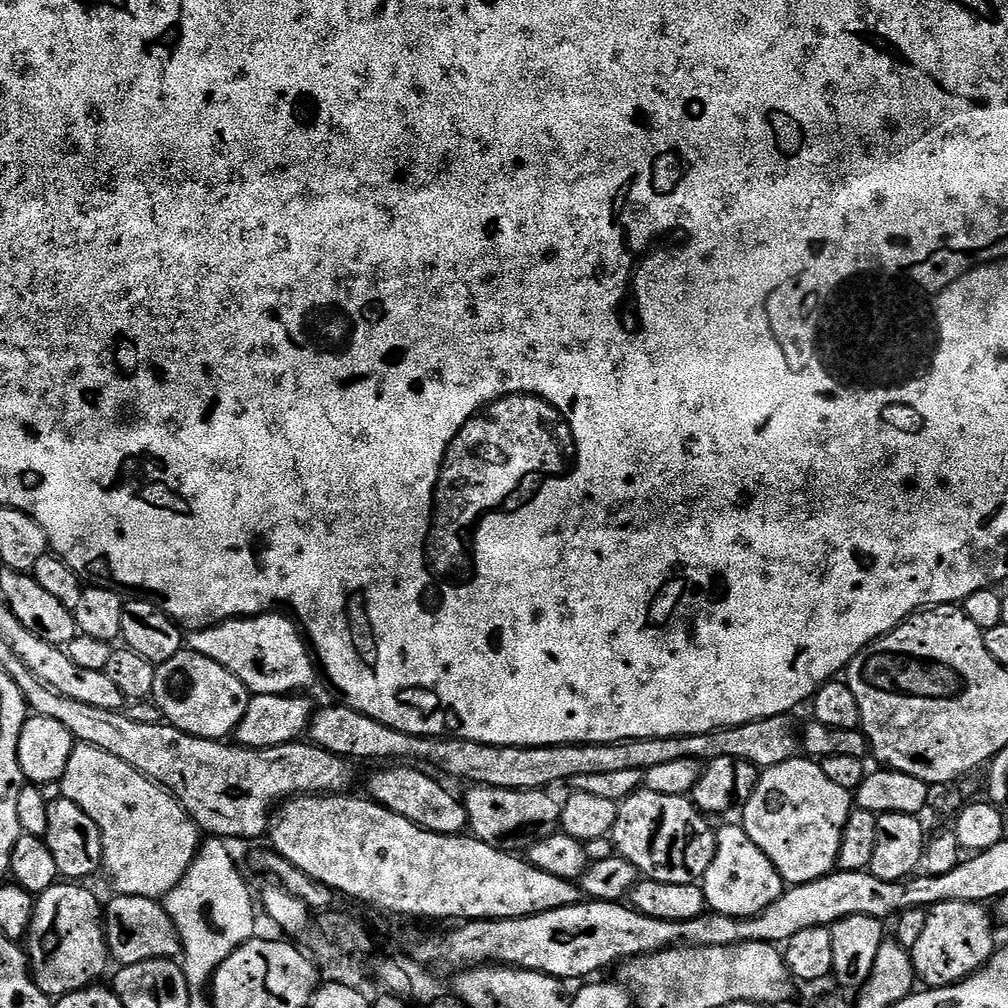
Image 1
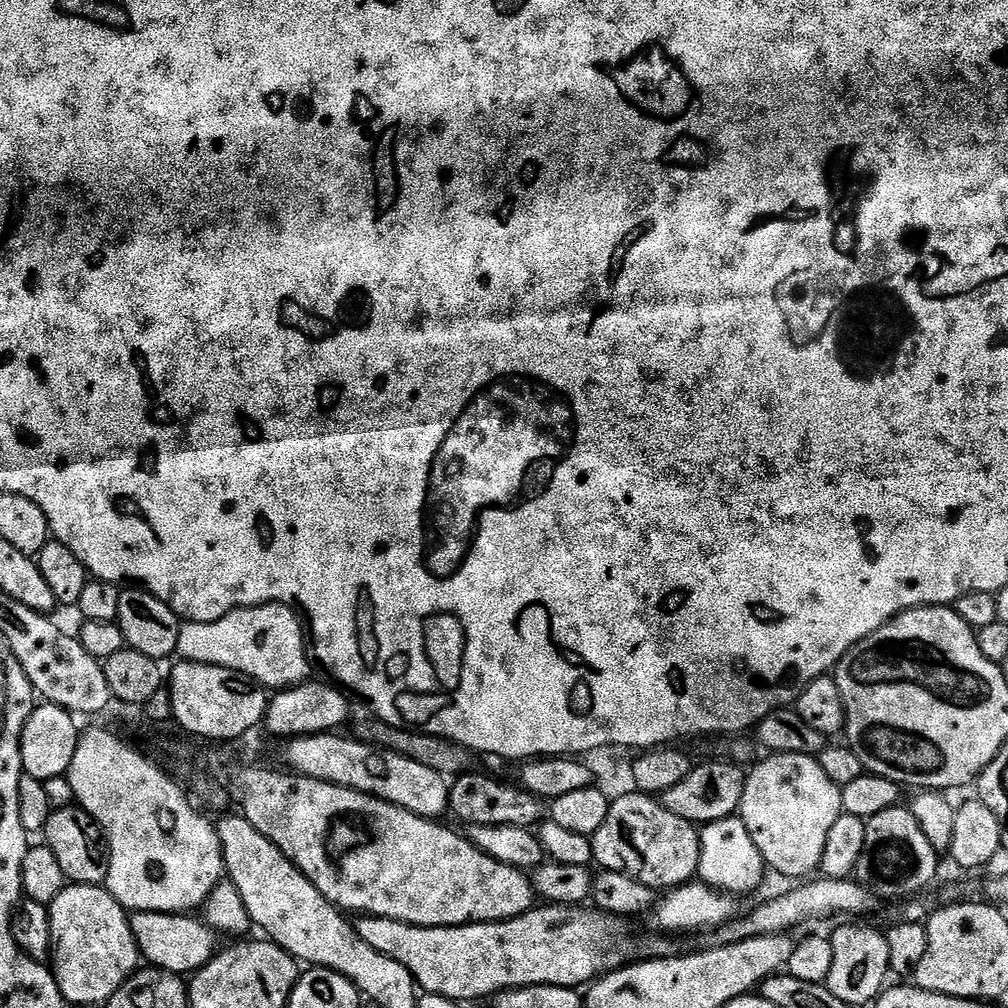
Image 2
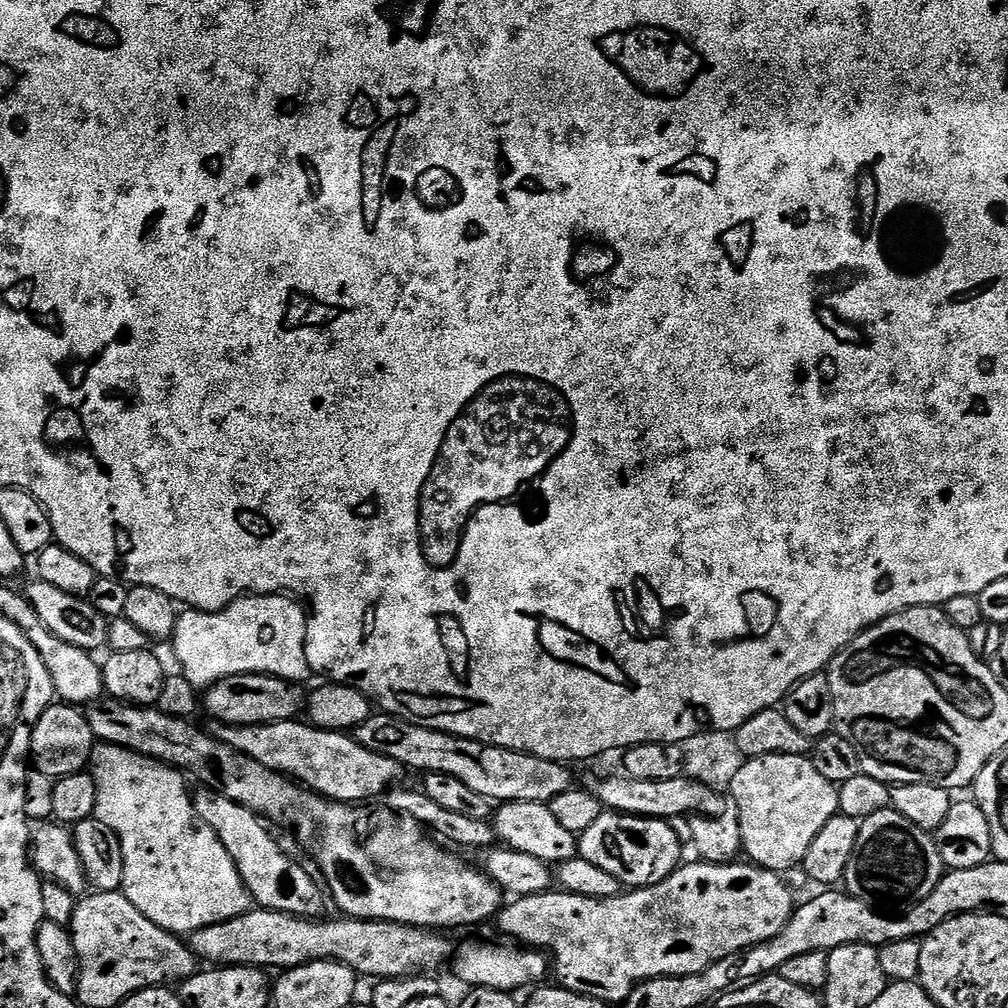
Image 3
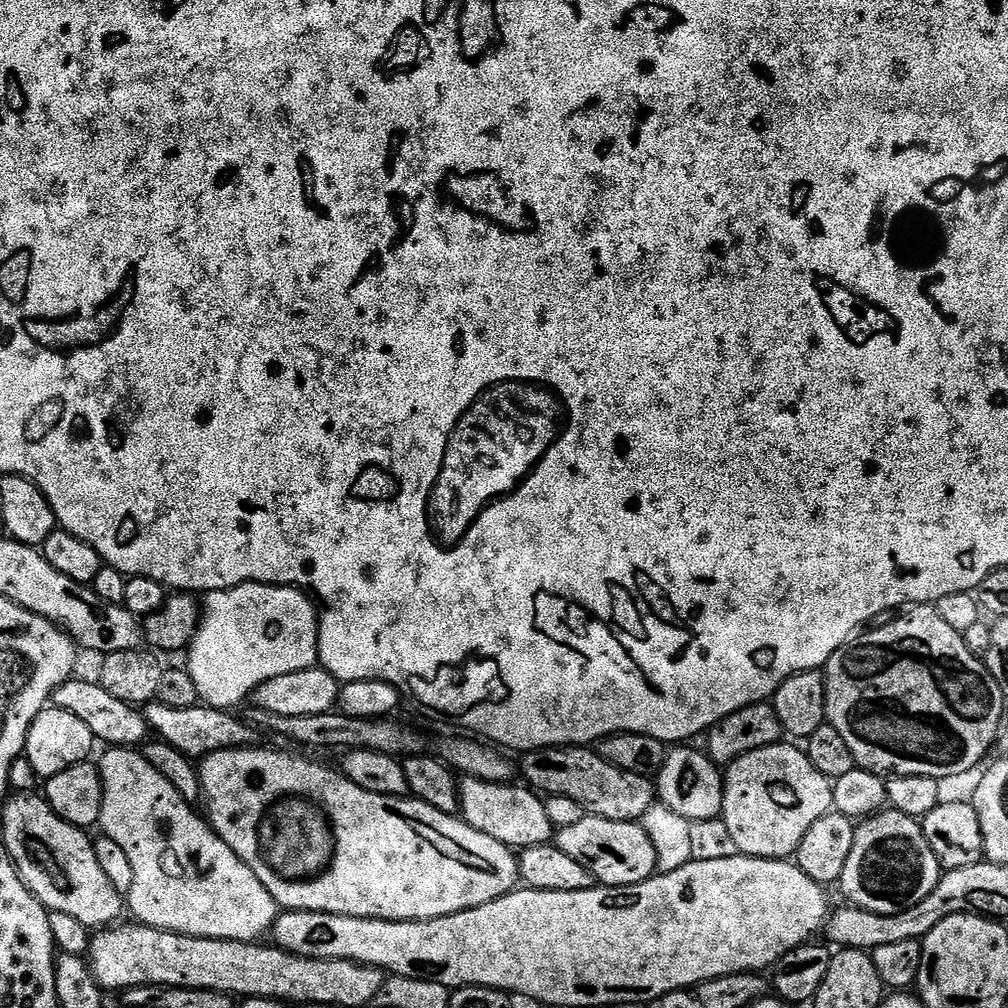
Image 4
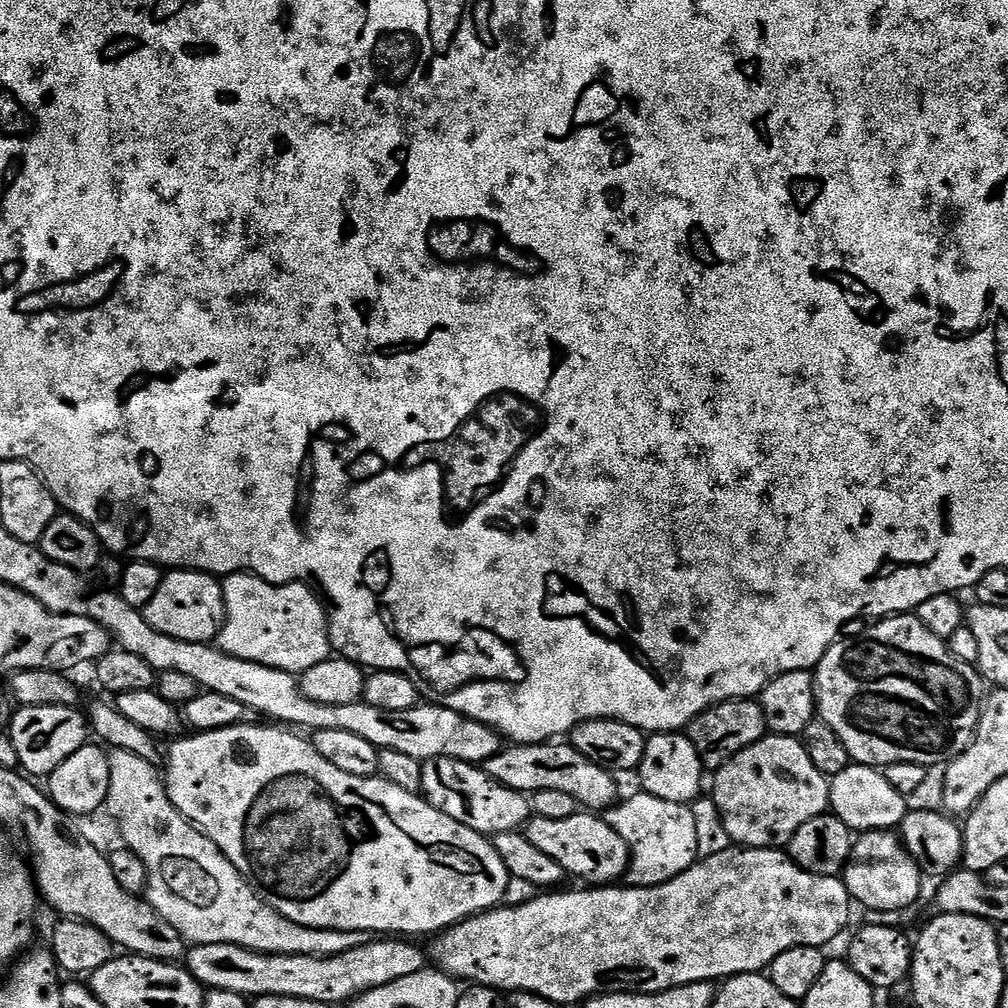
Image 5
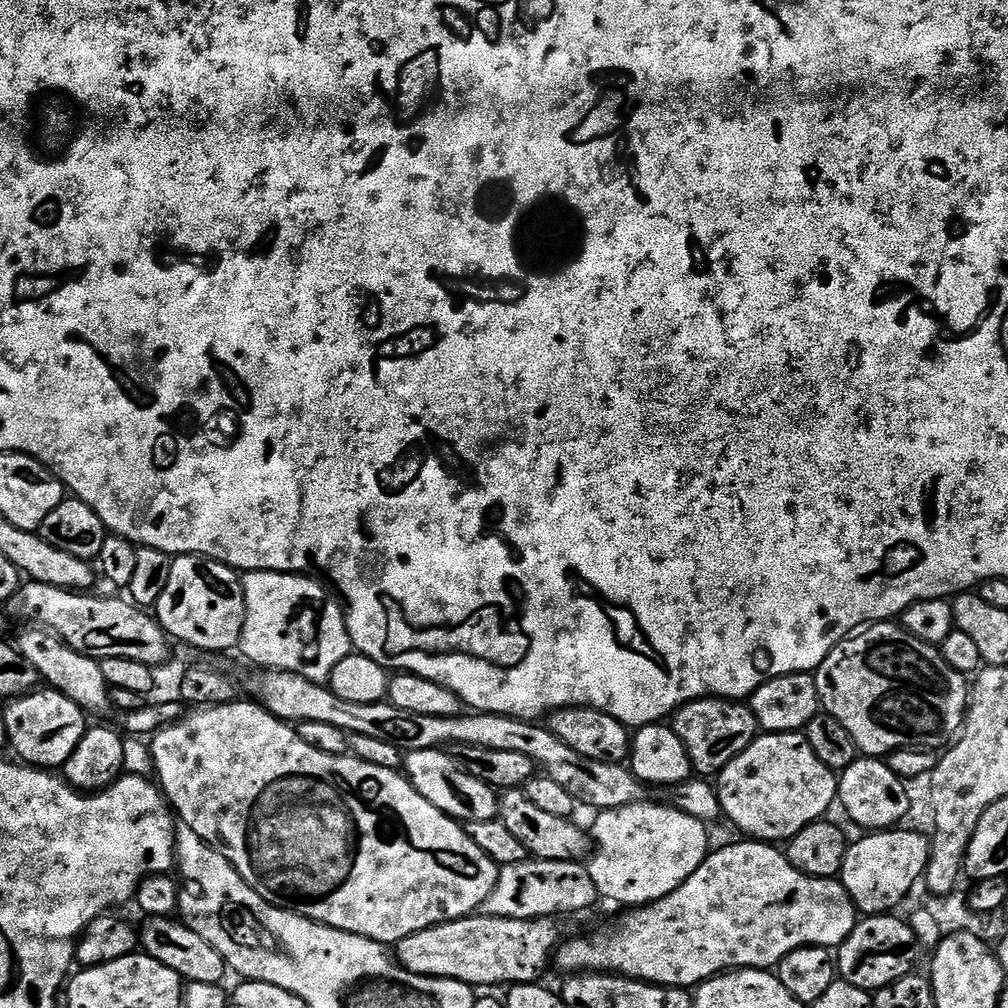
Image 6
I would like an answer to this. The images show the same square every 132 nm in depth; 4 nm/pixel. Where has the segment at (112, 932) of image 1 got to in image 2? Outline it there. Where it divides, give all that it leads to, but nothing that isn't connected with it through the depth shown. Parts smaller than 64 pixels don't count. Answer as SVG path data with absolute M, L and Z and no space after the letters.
M133 912L130 919L132 933L140 948L140 955L151 967L165 968L167 972L194 974L205 968L216 955L217 933L192 914L174 912Z

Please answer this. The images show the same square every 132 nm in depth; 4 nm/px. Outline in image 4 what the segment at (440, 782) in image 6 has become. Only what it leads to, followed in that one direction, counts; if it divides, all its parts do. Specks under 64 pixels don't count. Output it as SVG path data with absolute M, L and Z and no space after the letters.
M465 776L459 781L460 811L459 815L474 830L498 838L498 842L513 850L523 850L530 846L551 844L554 829L550 817L546 814L544 800L527 786L511 784L491 784L473 776Z

